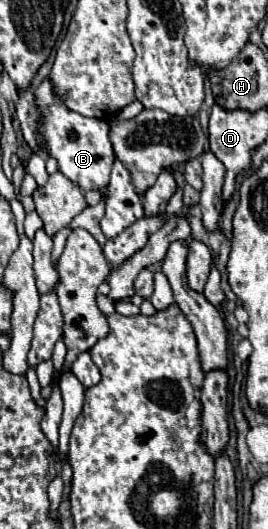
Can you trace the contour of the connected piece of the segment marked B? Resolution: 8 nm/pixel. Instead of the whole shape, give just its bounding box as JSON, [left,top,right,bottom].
[37,80,115,190]

